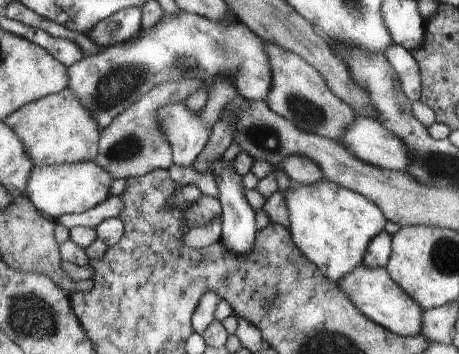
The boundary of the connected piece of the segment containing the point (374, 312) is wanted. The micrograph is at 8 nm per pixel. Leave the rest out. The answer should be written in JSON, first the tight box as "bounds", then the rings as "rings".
{"bounds":[339,264,425,336],"rings":[[[359,264],[349,275],[339,280],[339,286],[347,296],[354,300],[358,308],[363,312],[363,316],[374,320],[375,324],[390,329],[391,332],[399,336],[415,336],[421,334],[423,330],[423,320],[425,320],[425,310],[422,305],[409,296],[407,292],[394,281],[390,272],[385,267],[371,268],[365,264]]]}

